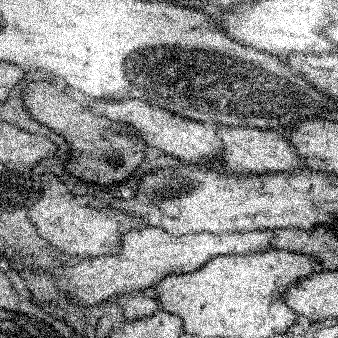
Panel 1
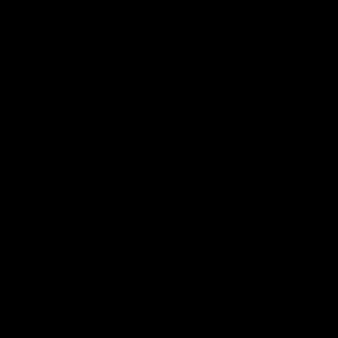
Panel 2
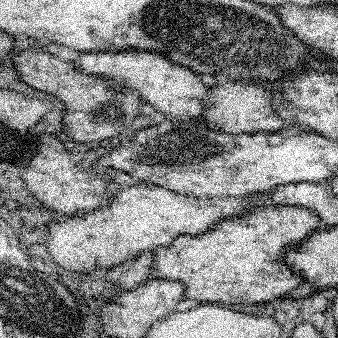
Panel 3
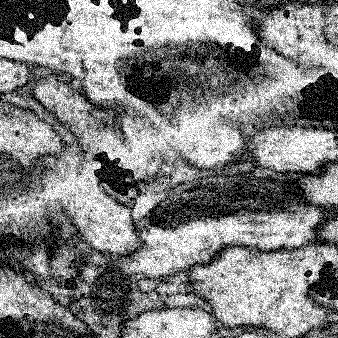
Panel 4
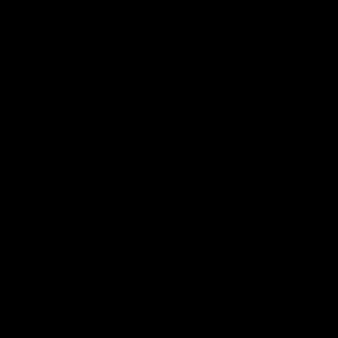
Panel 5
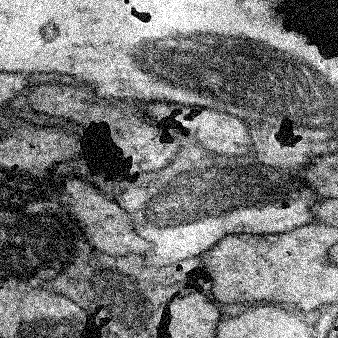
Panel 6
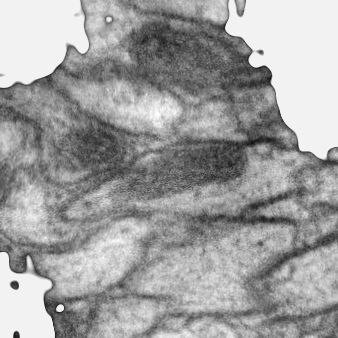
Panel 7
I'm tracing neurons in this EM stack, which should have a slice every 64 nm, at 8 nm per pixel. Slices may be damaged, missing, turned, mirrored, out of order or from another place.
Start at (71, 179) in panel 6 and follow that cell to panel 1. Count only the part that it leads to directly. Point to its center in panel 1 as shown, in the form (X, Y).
(74, 230)

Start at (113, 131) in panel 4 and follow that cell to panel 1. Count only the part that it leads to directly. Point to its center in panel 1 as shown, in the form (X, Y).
(99, 154)

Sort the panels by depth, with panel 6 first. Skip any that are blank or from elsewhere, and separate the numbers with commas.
6, 4, 1, 3, 7

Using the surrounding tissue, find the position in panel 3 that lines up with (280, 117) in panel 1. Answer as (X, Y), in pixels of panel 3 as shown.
(291, 75)

